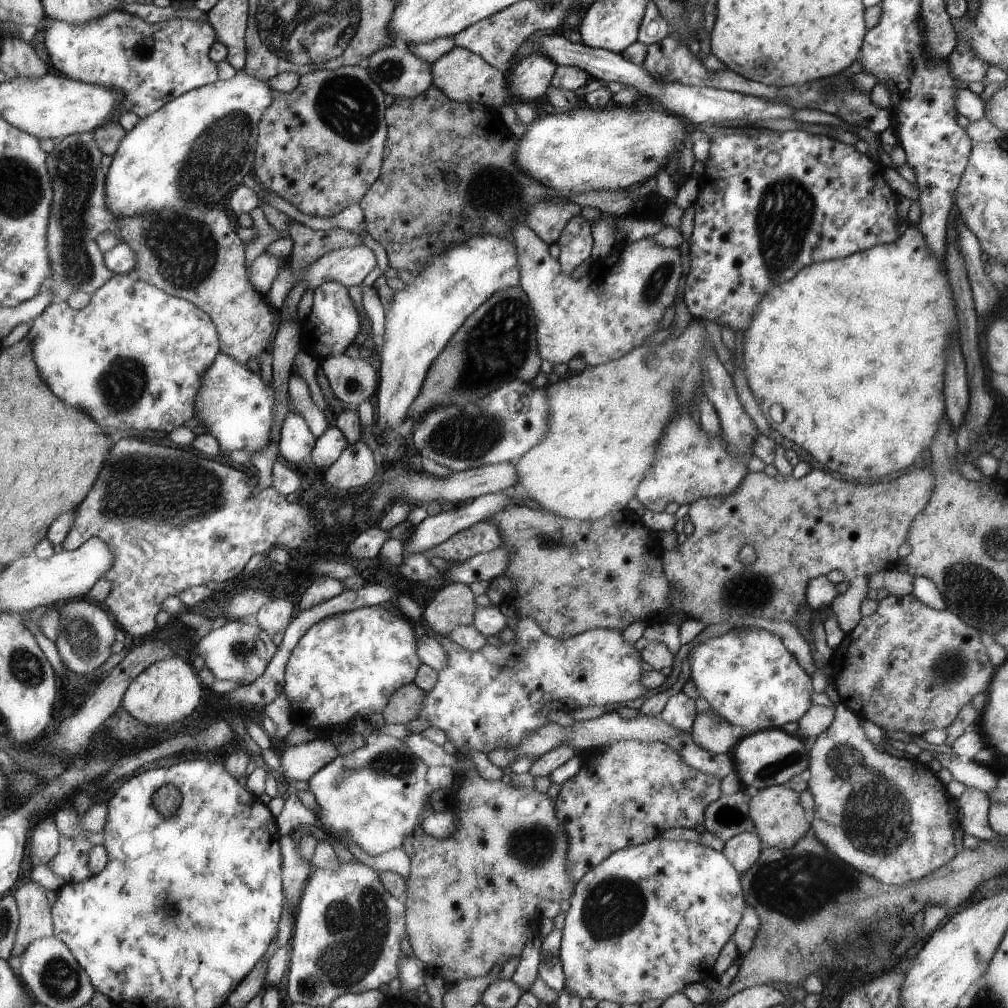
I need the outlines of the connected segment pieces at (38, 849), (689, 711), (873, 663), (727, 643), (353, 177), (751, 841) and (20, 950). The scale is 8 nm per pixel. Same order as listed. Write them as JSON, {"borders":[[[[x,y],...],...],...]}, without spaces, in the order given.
{"borders":[[[[52,812],[42,818],[32,832],[30,852],[34,866],[40,866],[40,864],[48,866],[49,862],[54,860],[60,852],[63,834],[61,830],[58,830],[55,813]]],[[[678,689],[668,700],[664,710],[659,714],[668,724],[681,731],[690,732],[697,711],[695,700]]],[[[913,594],[906,596],[888,595],[884,599],[879,600],[877,609],[867,617],[862,617],[861,622],[857,624],[856,628],[852,631],[845,633],[844,640],[834,649],[833,656],[828,661],[832,670],[832,684],[838,692],[841,702],[847,704],[860,719],[871,720],[874,724],[878,725],[884,732],[892,732],[896,736],[910,737],[922,736],[927,730],[933,728],[946,728],[961,712],[961,708],[968,704],[976,694],[980,692],[987,692],[989,690],[990,682],[993,682],[995,666],[988,658],[987,647],[988,643],[985,641],[983,632],[978,629],[967,625],[965,621],[952,612],[950,608],[944,610],[936,610],[926,606],[921,600],[918,600]]],[[[742,626],[740,628],[735,628],[722,636],[710,638],[693,647],[685,661],[685,668],[686,673],[690,676],[690,679],[697,685],[699,696],[702,696],[704,700],[707,700],[711,708],[729,721],[730,724],[737,724],[748,734],[764,729],[790,728],[791,725],[798,722],[802,716],[806,714],[806,711],[812,707],[812,700],[810,700],[810,694],[812,694],[812,680],[810,680],[810,676],[808,676],[808,674],[800,668],[800,664],[796,662],[796,658],[794,658],[794,656],[792,656],[792,654],[784,648],[782,640],[780,640],[780,638],[776,638],[776,635],[770,633],[769,631],[765,631],[764,629],[751,628],[749,632],[746,632],[744,626]]],[[[344,65],[337,69],[314,70],[302,75],[301,83],[292,92],[273,92],[273,99],[268,110],[263,114],[260,123],[257,124],[259,133],[257,134],[257,156],[254,163],[254,177],[259,183],[259,187],[264,187],[291,202],[300,212],[311,217],[328,218],[340,214],[346,207],[358,205],[362,198],[368,194],[370,187],[381,173],[382,162],[384,162],[384,147],[386,142],[386,120],[384,120],[384,91],[380,90],[380,85],[369,75],[368,69],[360,65]]],[[[756,832],[740,833],[725,842],[723,851],[739,873],[746,872],[759,858],[762,841]]],[[[29,881],[15,895],[21,910],[21,925],[13,954],[22,958],[28,947],[38,939],[56,936],[57,928],[48,889]]]]}

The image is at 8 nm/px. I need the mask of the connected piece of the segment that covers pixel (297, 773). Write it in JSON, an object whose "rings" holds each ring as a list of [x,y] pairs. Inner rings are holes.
{"rings":[[[320,738],[288,747],[280,757],[281,772],[288,782],[306,782],[318,769],[332,762],[339,755],[330,741]]]}

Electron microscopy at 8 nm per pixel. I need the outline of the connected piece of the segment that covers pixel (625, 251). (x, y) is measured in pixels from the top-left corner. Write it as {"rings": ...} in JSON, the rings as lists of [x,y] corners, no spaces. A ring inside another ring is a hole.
{"rings":[[[520,219],[510,230],[512,241],[520,252],[520,286],[529,295],[537,321],[537,343],[541,357],[552,364],[568,364],[575,356],[582,357],[592,367],[619,359],[633,348],[644,344],[660,328],[660,320],[676,298],[676,286],[682,276],[680,250],[660,246],[652,235],[631,243],[617,243],[610,256],[598,260],[590,273],[579,280],[561,271],[559,259],[549,253],[549,244]]]}

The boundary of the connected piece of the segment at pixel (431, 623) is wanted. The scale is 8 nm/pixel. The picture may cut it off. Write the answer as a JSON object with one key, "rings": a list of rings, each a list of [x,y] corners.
{"rings":[[[450,581],[438,589],[436,596],[434,596],[432,602],[428,604],[428,607],[423,612],[421,622],[431,633],[449,636],[457,626],[473,624],[473,614],[478,607],[474,599],[475,596],[469,585]]]}

